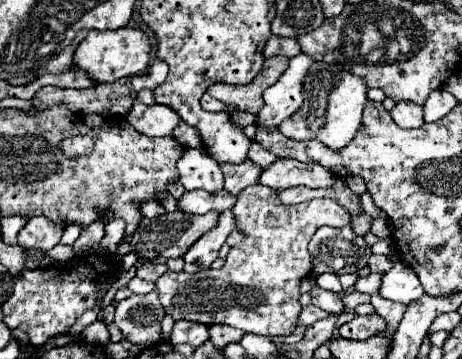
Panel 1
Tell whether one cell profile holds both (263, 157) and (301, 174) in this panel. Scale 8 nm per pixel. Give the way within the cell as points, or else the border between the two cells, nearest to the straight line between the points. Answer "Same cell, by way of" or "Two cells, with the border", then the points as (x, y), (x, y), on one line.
Two cells, with the border (263, 170), (267, 169), (270, 165), (272, 165), (272, 163), (275, 163), (279, 158)

